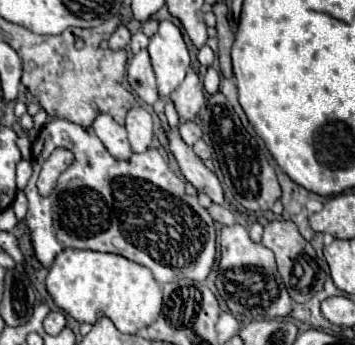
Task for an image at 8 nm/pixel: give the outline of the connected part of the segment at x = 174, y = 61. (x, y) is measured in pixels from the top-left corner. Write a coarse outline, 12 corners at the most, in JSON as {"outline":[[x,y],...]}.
{"outline":[[162,20],[148,54],[166,98],[180,86],[190,54],[178,26]]}

